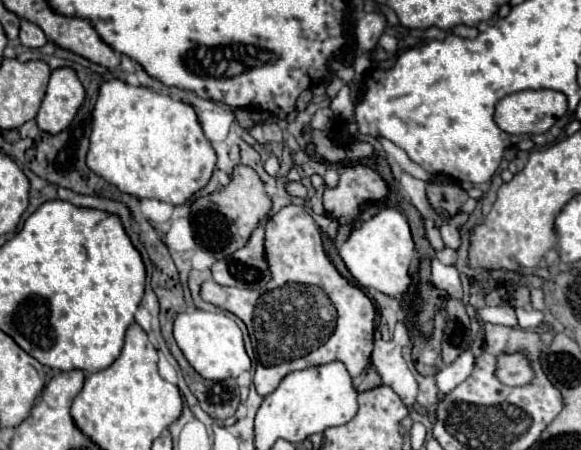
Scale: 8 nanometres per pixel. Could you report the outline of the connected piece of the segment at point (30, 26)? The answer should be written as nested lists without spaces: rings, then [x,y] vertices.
[[[22,21],[22,25],[20,25],[20,43],[24,45],[24,47],[30,47],[30,49],[40,49],[42,45],[46,45],[46,35],[44,35],[44,31],[38,27],[38,25],[34,25],[34,23],[30,23],[30,21]]]

